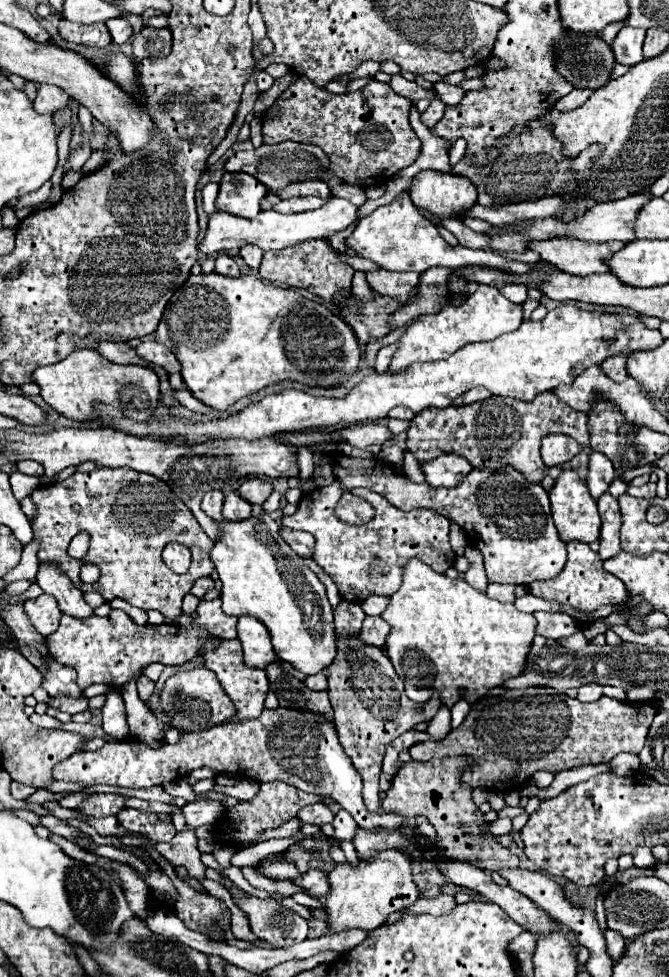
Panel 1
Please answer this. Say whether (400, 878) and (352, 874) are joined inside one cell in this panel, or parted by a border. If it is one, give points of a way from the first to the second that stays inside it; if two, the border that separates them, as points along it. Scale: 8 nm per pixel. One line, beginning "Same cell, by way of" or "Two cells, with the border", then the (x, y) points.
Same cell, by way of (376, 878)

